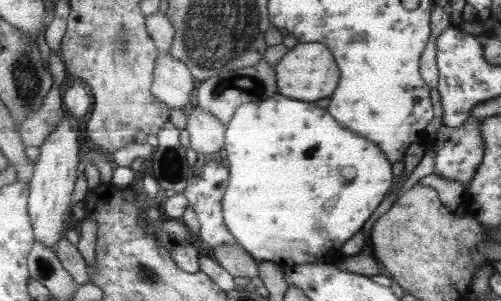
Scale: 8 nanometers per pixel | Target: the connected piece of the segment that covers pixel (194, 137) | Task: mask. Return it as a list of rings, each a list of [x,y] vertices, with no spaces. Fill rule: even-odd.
[[[194,105],[188,111],[187,130],[190,148],[196,153],[220,153],[224,145],[226,123],[218,120],[213,113],[206,112]]]

